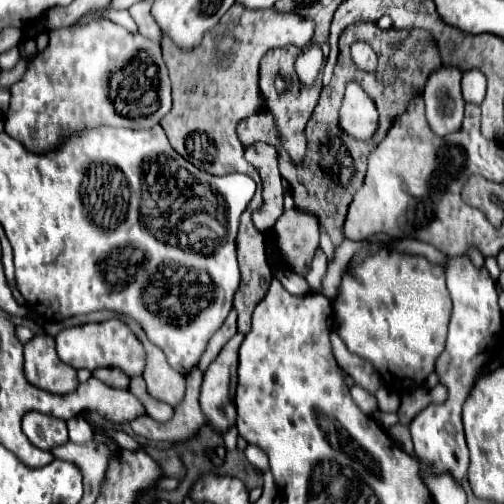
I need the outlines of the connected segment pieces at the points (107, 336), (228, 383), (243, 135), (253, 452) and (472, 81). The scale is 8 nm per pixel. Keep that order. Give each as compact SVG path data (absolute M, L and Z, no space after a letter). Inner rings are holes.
M109 319L101 323L87 323L63 329L55 335L55 343L59 359L71 365L73 369L95 371L99 367L119 367L129 377L143 375L145 369L145 349L141 341L135 337L135 333L121 319Z
M233 335L203 377L201 409L207 415L211 427L221 433L235 423L235 387L241 343L243 335Z
M261 111L261 113L255 113L247 119L243 119L237 127L237 133L239 133L239 139L245 147L257 143L257 141L263 141L263 143L271 143L275 147L279 147L279 131L277 131L277 125L275 125L275 119L269 111Z
M249 445L247 449L245 449L245 455L247 455L247 459L255 465L255 467L269 467L269 463L267 463L267 455L259 449L259 447L255 447L255 445Z
M471 69L467 73L463 73L461 79L461 91L463 91L463 99L467 103L481 103L486 95L487 80L485 75L477 69Z

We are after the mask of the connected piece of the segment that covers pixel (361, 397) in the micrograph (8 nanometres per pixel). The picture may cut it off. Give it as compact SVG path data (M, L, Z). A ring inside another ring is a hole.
M353 386L349 389L351 397L357 406L366 415L371 415L377 409L377 401L374 395L368 393L359 386Z

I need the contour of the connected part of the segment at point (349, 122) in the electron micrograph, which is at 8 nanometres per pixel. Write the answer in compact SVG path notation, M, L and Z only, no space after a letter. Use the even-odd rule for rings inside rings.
M351 85L355 89L345 89L343 105L341 105L341 129L357 139L373 137L377 129L377 109L369 95Z

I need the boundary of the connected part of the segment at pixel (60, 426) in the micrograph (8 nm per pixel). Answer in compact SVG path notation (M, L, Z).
M29 413L23 421L23 429L31 443L39 449L53 449L67 441L67 425L61 419L43 413Z

